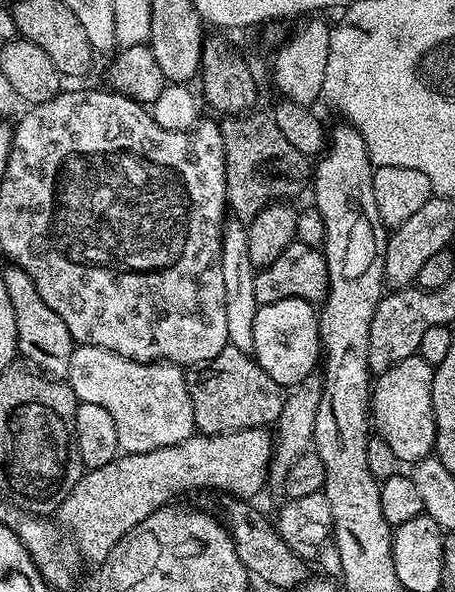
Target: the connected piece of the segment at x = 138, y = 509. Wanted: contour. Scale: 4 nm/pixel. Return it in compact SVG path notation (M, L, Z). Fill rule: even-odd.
M266 427L262 428L246 428L240 432L227 432L223 436L205 436L202 434L196 434L191 436L185 442L180 444L174 444L173 446L167 446L165 448L158 448L152 452L133 452L130 454L123 454L118 457L116 463L106 464L100 468L93 468L84 471L82 478L77 482L77 486L73 486L73 490L69 494L69 498L65 498L65 502L59 508L57 513L57 520L64 529L65 527L71 531L71 536L75 539L75 548L79 551L78 559L84 560L87 564L95 564L94 566L102 565L103 561L106 560L109 553L113 550L113 546L117 546L117 542L121 542L121 538L127 533L132 532L132 530L137 527L141 522L145 522L145 518L149 518L154 514L154 512L159 511L160 508L170 505L171 500L174 496L179 495L181 492L189 492L193 488L216 488L219 492L227 492L228 497L234 498L236 500L250 501L251 496L255 496L263 488L263 483L268 483L269 473L271 471L271 454L273 451L273 436Z

